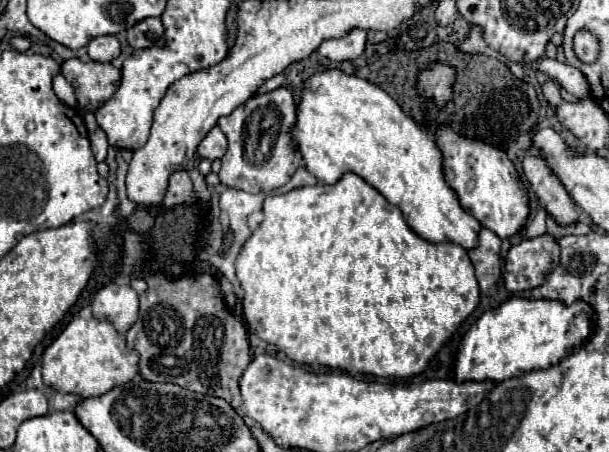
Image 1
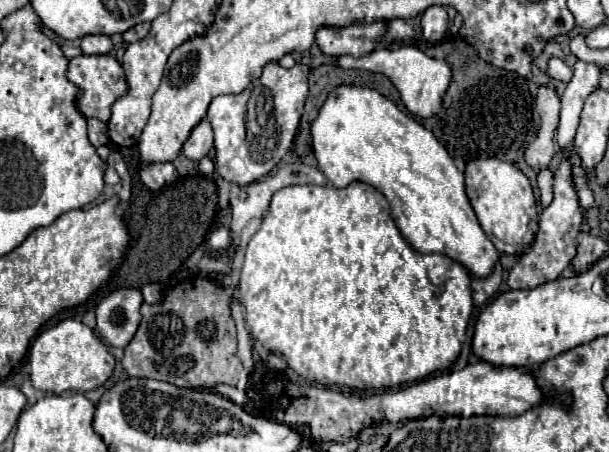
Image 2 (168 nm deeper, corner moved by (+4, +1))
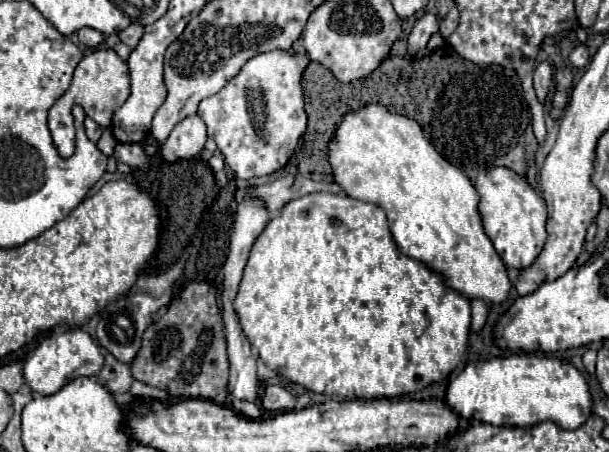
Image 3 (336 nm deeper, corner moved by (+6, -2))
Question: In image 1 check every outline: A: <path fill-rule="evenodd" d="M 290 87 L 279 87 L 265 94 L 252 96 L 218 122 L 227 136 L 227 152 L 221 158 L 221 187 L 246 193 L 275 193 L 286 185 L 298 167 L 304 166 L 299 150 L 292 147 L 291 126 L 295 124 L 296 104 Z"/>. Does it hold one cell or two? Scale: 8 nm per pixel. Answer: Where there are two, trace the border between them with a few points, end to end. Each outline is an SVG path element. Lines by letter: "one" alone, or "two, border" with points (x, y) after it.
A: one

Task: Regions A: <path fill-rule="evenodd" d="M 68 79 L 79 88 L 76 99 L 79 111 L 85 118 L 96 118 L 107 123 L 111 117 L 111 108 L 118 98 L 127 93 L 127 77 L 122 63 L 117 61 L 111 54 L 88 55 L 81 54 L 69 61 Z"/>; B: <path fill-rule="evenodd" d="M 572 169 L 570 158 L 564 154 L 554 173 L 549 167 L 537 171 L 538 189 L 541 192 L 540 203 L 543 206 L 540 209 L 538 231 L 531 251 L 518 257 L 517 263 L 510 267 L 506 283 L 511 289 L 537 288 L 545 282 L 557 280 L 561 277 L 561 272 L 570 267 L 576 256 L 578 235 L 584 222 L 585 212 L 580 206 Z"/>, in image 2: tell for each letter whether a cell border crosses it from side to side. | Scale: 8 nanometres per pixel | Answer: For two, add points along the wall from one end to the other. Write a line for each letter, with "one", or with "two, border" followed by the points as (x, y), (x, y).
A: one
B: two, border (553, 173), (551, 177), (551, 201), (543, 207)

